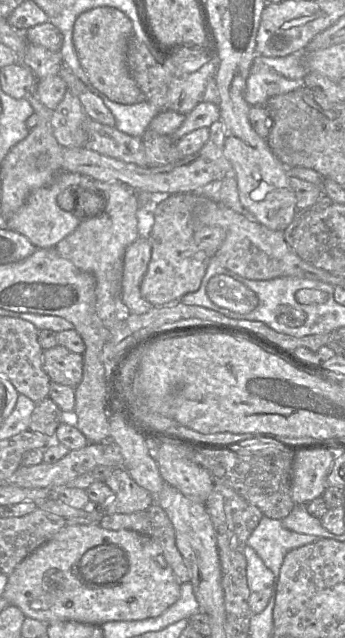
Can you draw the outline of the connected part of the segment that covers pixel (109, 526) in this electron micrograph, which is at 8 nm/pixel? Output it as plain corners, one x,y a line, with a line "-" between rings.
152,503
142,511
132,514
105,514
98,526
107,530
132,530
155,539
180,584
190,581
190,572
175,541
173,525
165,511

